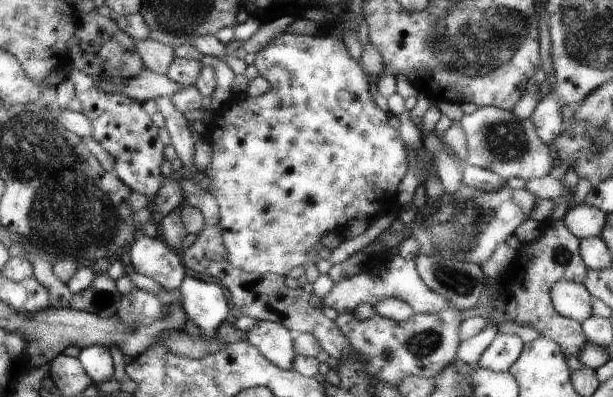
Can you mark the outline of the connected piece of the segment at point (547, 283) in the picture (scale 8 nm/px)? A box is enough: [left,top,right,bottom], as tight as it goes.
[497,218,589,359]

